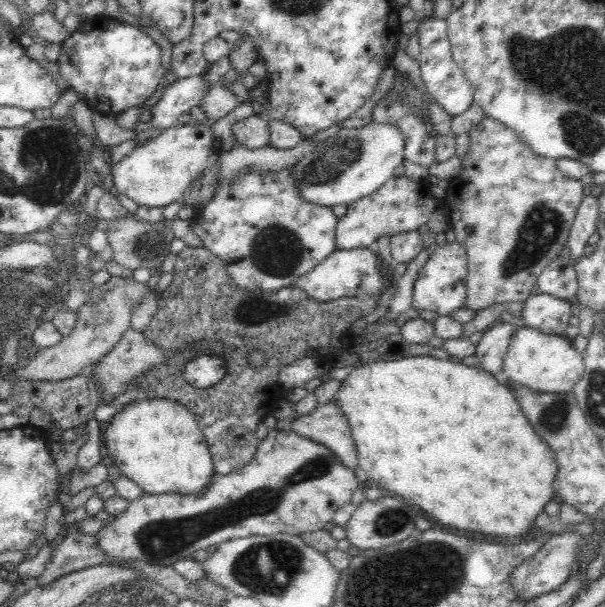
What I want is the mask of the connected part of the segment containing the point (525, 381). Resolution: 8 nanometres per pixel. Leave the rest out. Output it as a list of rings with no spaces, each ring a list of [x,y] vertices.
[[[520,323],[515,333],[509,337],[502,365],[503,378],[537,392],[567,393],[572,391],[573,385],[581,379],[583,373],[585,366],[582,353],[575,349],[572,340],[565,335],[543,333]]]

